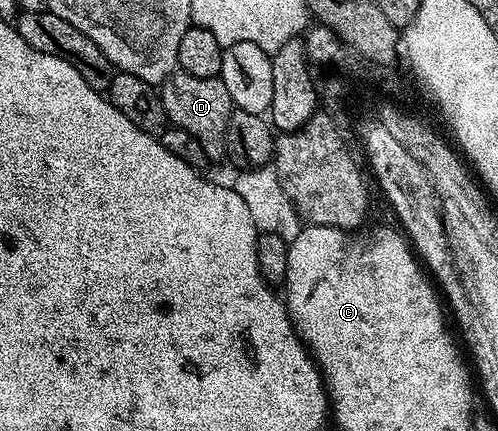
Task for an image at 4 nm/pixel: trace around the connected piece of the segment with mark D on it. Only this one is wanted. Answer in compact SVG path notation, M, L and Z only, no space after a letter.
M175 71L167 80L161 82L159 92L170 126L195 135L195 139L199 139L199 143L204 145L206 154L220 154L224 150L227 123L235 106L220 77L199 79L199 75Z

